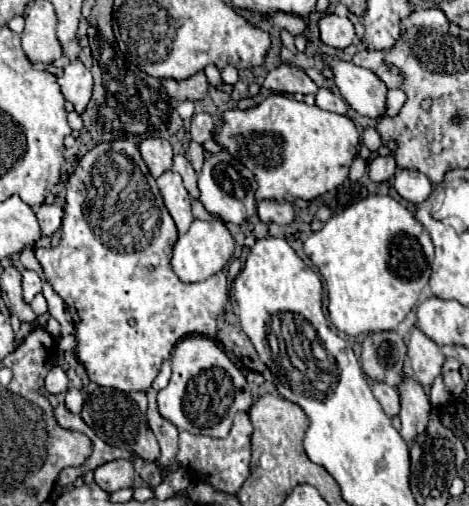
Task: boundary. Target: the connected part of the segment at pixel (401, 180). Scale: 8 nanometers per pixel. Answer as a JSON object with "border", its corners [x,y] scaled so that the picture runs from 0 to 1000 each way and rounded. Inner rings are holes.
{"border":[[[851,336],[838,360],[838,372],[851,379],[851,387],[876,403],[898,403],[919,383],[923,368],[906,344],[893,336]]]}

